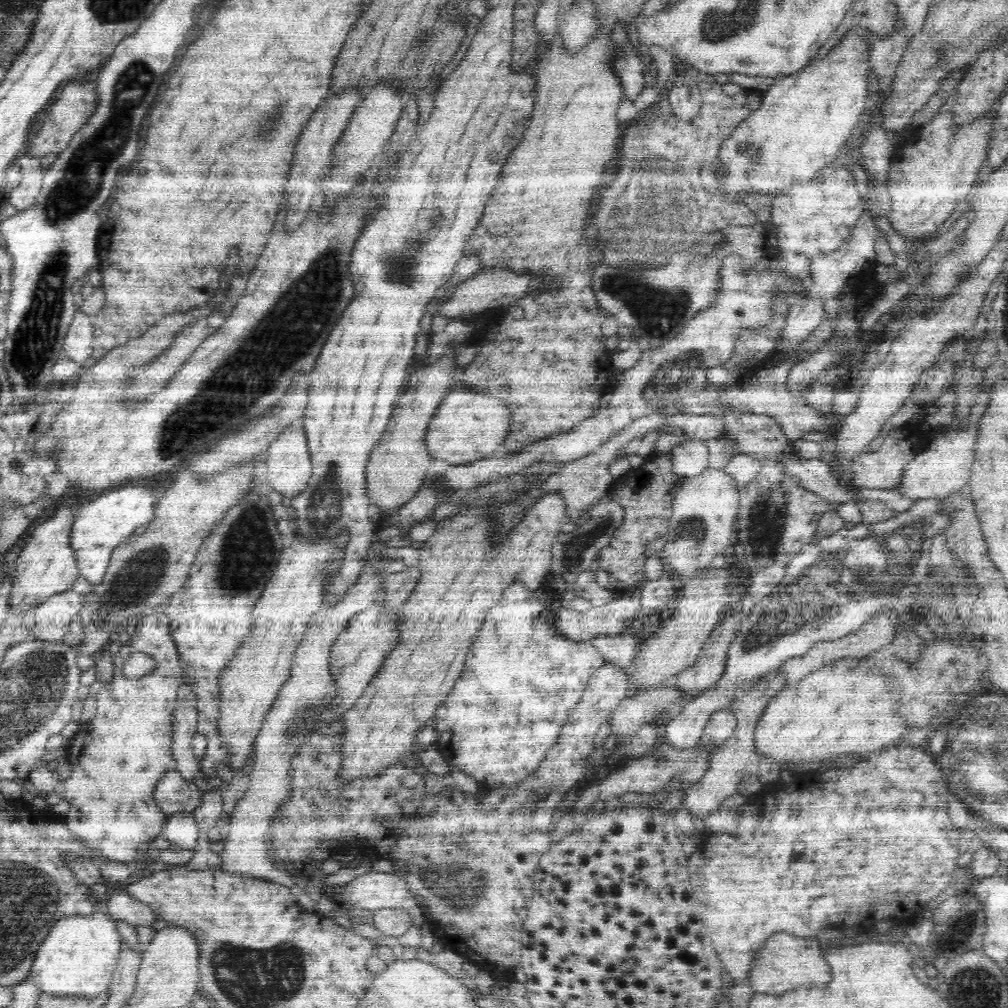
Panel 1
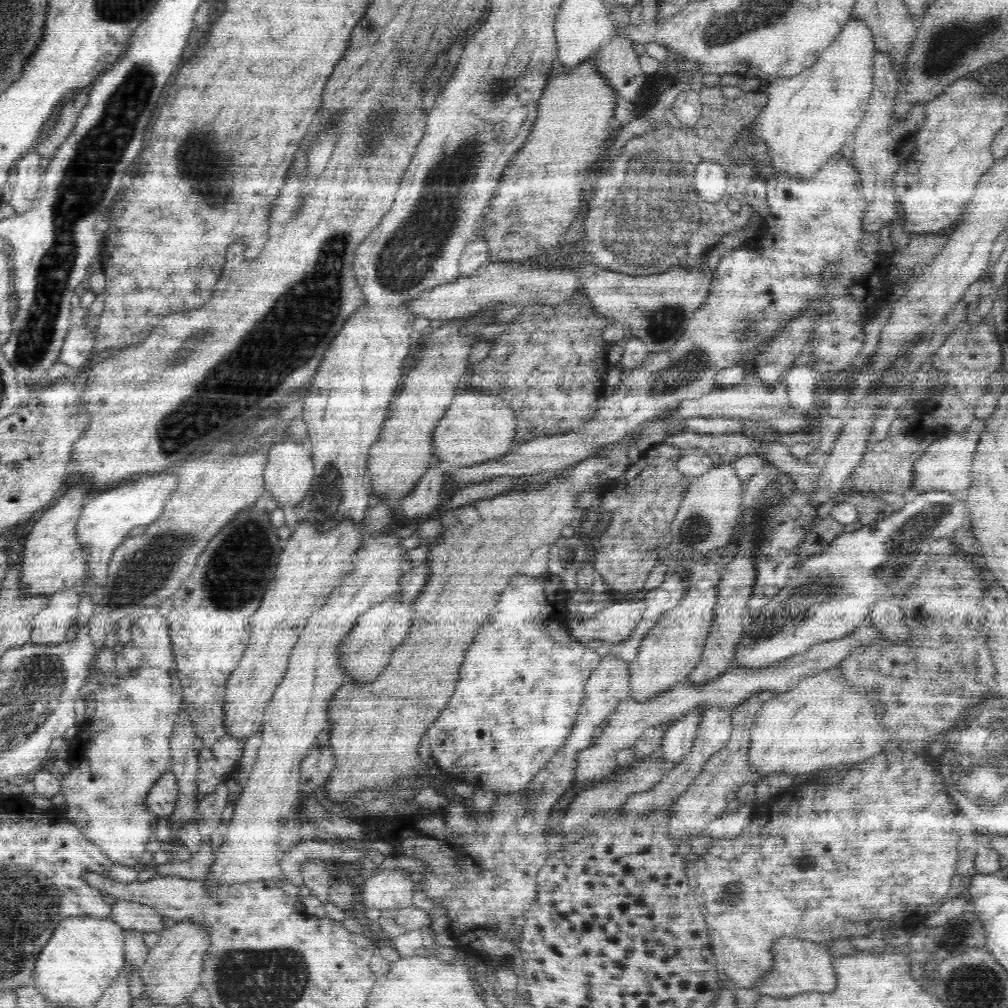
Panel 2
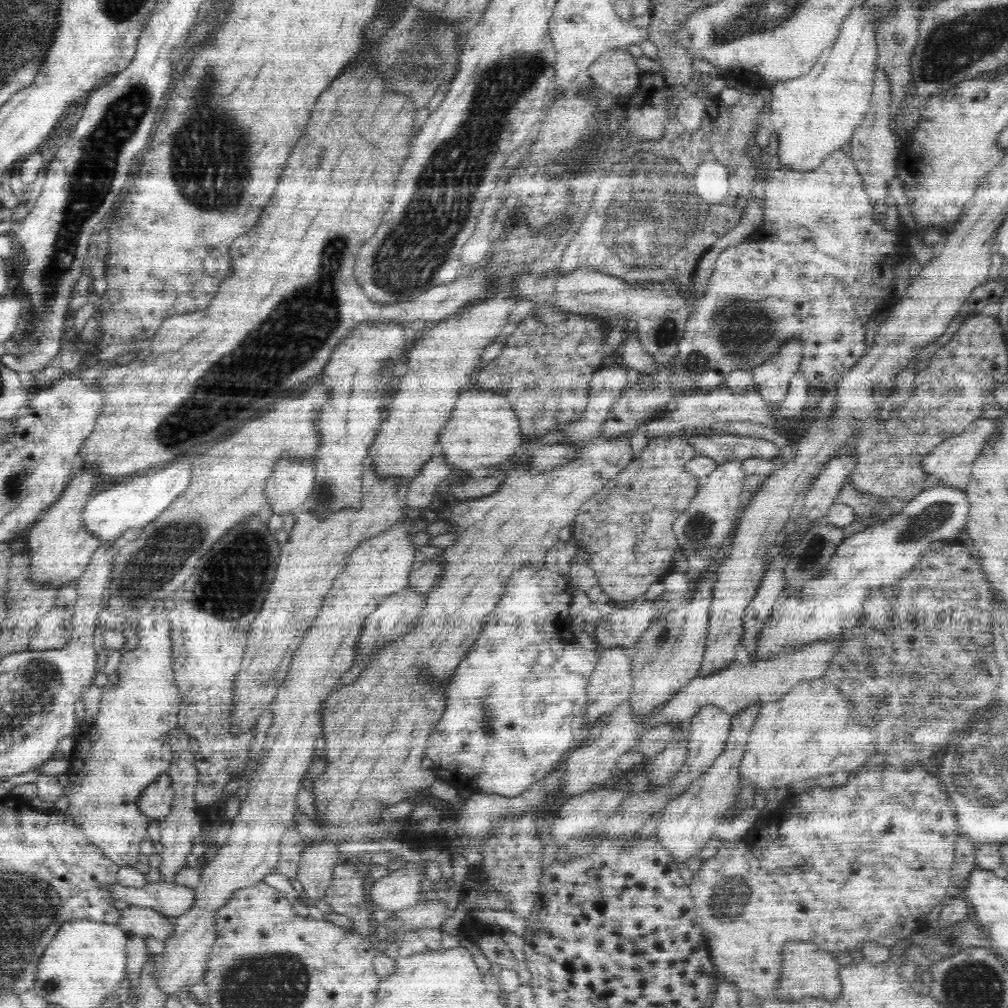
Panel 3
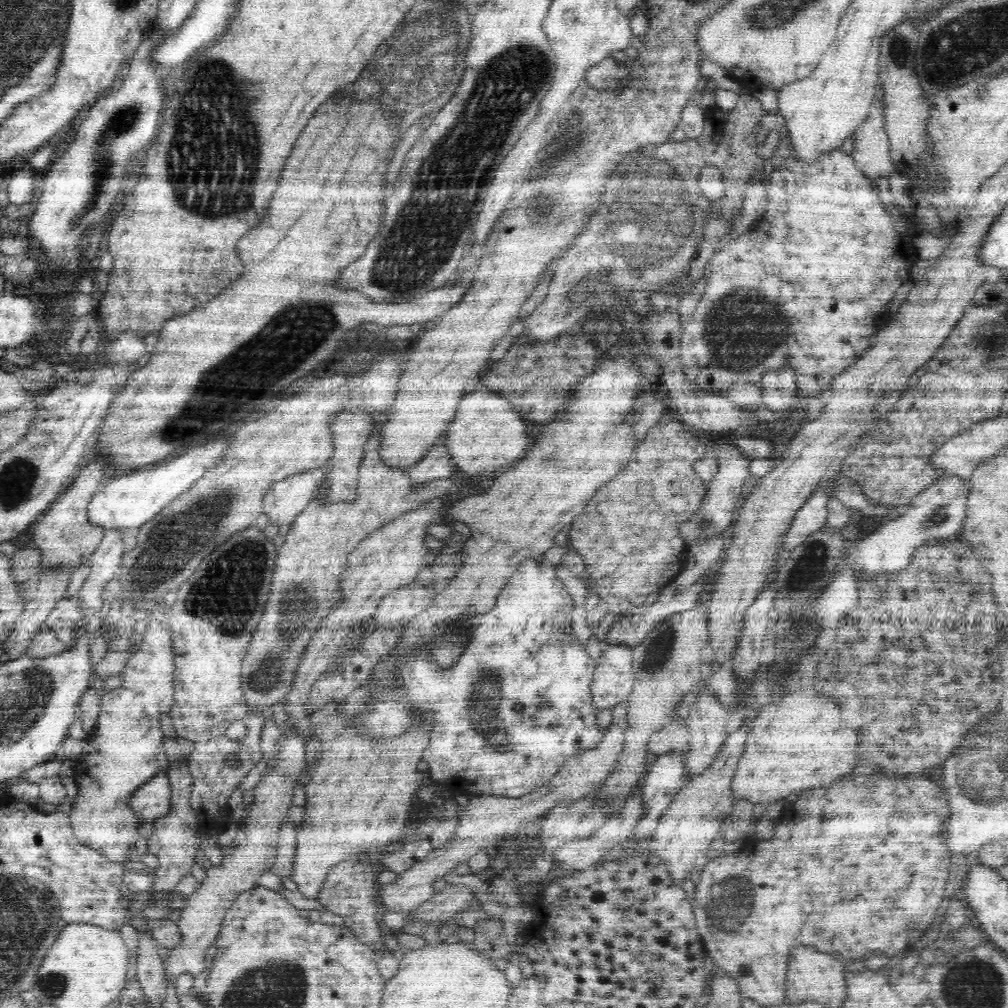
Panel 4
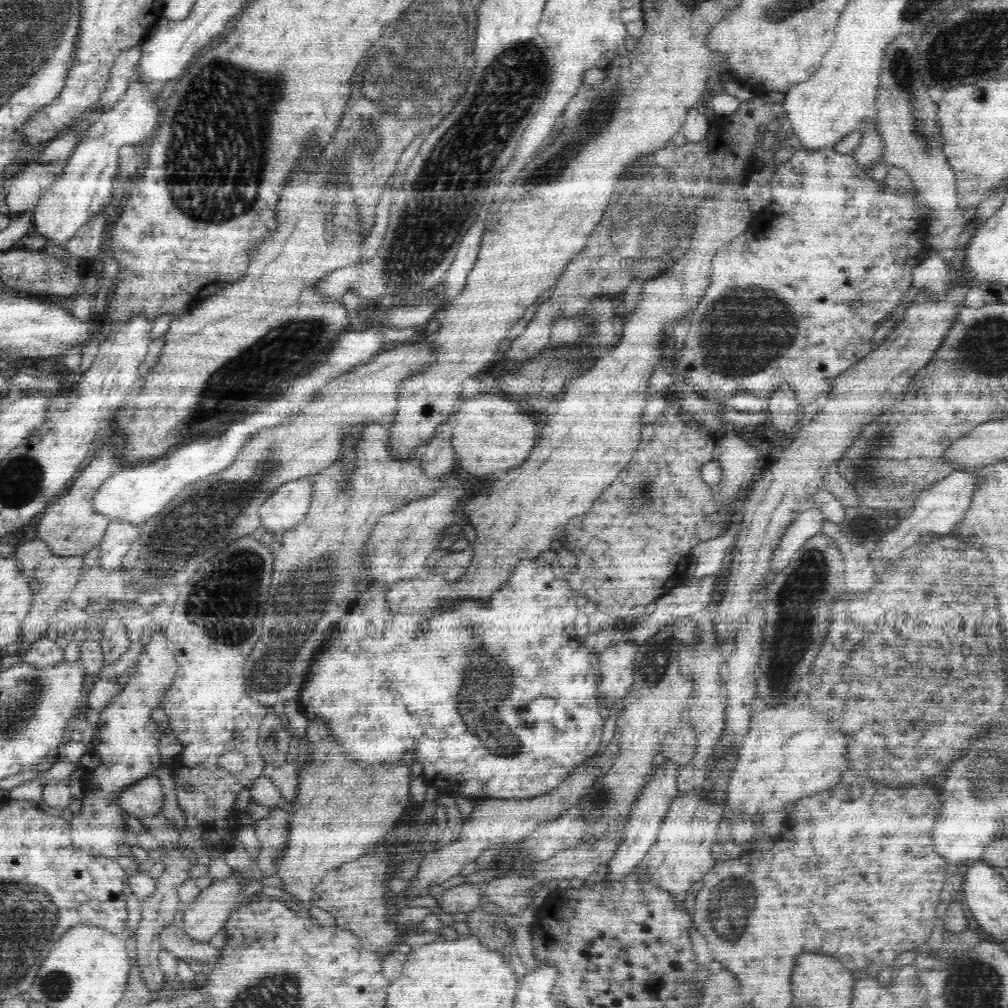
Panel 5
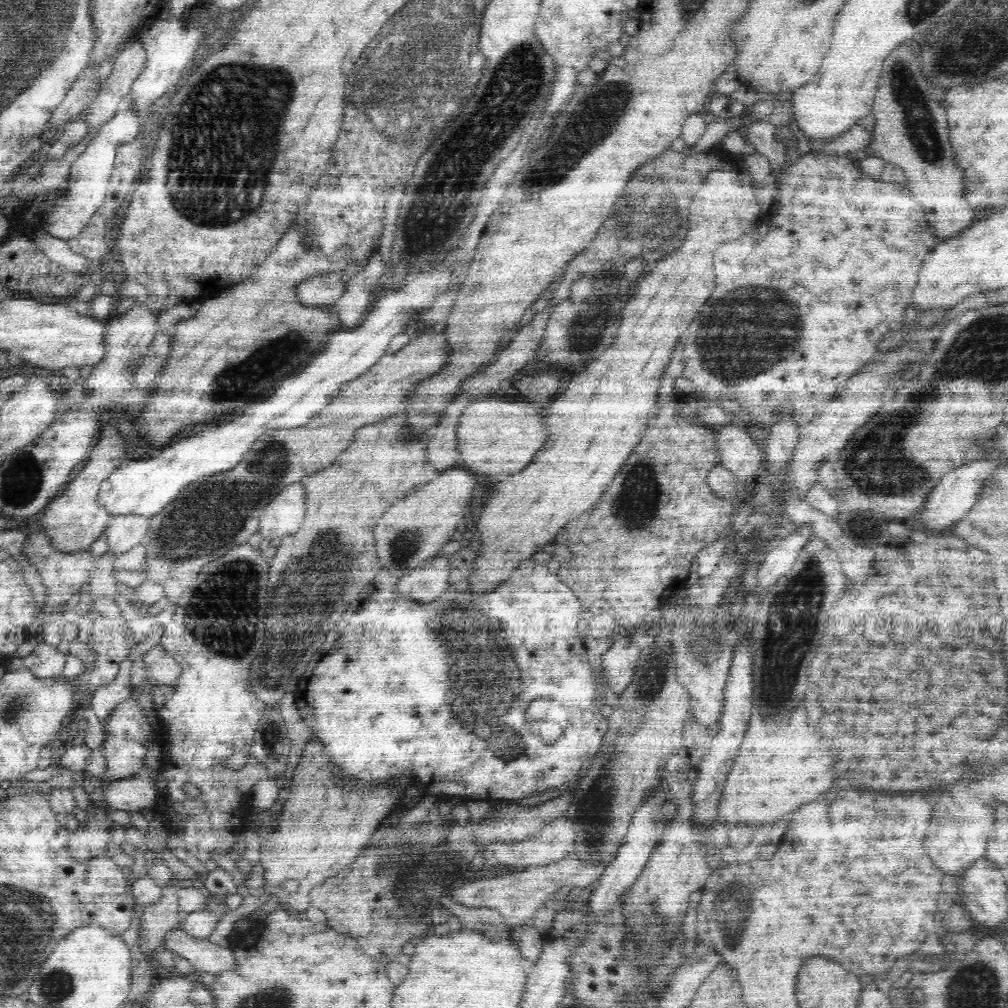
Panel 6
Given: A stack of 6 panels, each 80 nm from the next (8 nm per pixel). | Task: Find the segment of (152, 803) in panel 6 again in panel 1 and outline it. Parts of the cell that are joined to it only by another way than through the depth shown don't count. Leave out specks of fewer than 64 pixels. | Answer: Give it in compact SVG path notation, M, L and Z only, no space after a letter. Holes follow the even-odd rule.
M177 771L164 774L156 784L153 801L167 816L174 813L192 812L201 801L204 791L200 791L194 782L188 784Z

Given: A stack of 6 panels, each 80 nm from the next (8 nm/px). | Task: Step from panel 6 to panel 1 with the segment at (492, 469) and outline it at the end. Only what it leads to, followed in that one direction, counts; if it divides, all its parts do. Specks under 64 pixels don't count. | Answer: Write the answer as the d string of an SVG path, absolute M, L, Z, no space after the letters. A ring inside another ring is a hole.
M452 390L446 394L440 410L432 416L428 426L426 446L433 459L440 458L449 464L466 464L480 458L500 458L508 450L504 440L508 436L510 426L510 410L498 398L480 396L470 390Z

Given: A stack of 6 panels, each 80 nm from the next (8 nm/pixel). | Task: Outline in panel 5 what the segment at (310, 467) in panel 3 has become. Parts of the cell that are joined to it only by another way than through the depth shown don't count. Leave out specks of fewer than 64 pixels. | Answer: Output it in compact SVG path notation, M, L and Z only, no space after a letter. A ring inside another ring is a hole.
M316 474L304 476L300 480L286 482L260 505L260 524L265 532L280 533L296 528L311 503L313 478Z

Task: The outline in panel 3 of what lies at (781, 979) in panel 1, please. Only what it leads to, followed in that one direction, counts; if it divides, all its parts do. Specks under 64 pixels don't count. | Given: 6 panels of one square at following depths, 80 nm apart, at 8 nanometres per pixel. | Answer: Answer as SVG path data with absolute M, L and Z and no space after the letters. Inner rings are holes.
M788 942L784 946L782 954L784 962L784 972L780 972L780 982L776 988L776 996L782 1001L798 1001L804 996L820 996L824 1000L836 1000L842 992L840 974L838 974L838 962L834 960L832 954L820 950L816 944L810 942Z

